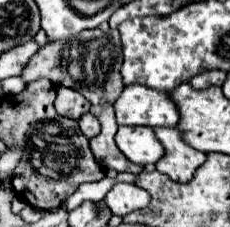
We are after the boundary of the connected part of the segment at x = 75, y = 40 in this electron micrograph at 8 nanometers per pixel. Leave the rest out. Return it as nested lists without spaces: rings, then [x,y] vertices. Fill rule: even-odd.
[[[91,29],[91,31],[79,33],[77,37],[63,39],[63,41],[53,41],[49,45],[41,47],[39,53],[31,59],[31,65],[27,65],[27,69],[23,71],[21,79],[25,83],[31,83],[35,79],[45,77],[53,85],[75,89],[85,99],[89,99],[91,113],[101,121],[101,127],[103,127],[99,137],[89,141],[91,143],[91,151],[95,155],[95,161],[103,169],[115,169],[117,173],[121,173],[121,171],[139,173],[143,167],[141,165],[133,165],[131,161],[127,161],[127,157],[123,157],[123,153],[119,153],[119,149],[115,145],[115,133],[117,133],[119,125],[115,123],[113,101],[119,97],[119,93],[125,87],[123,81],[121,81],[121,73],[119,73],[121,63],[123,63],[123,53],[121,53],[119,31],[111,29],[111,31],[103,33],[101,29]]]

